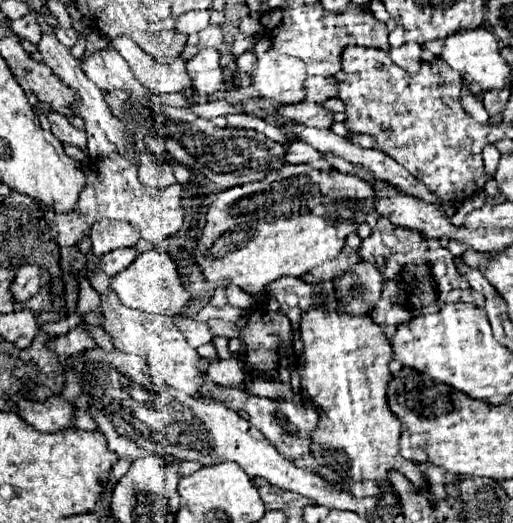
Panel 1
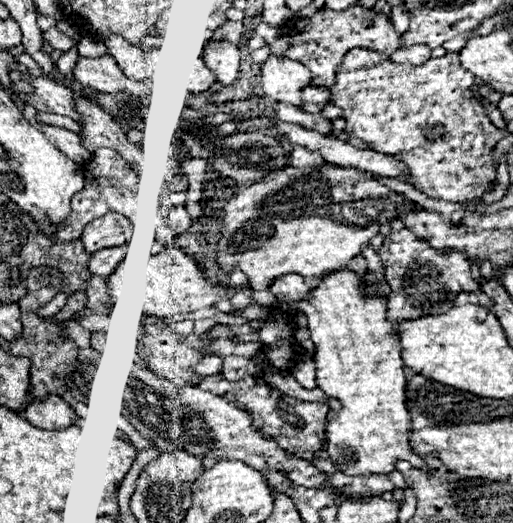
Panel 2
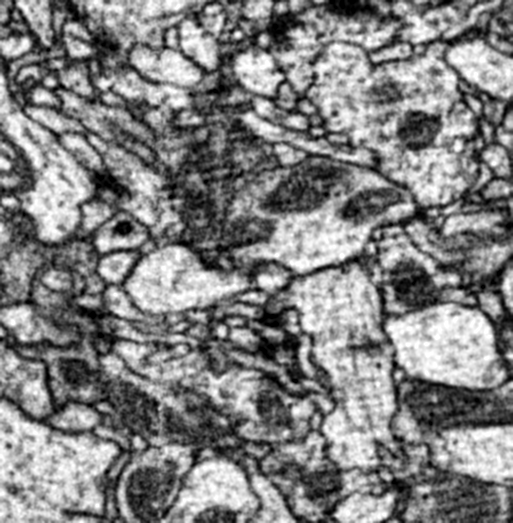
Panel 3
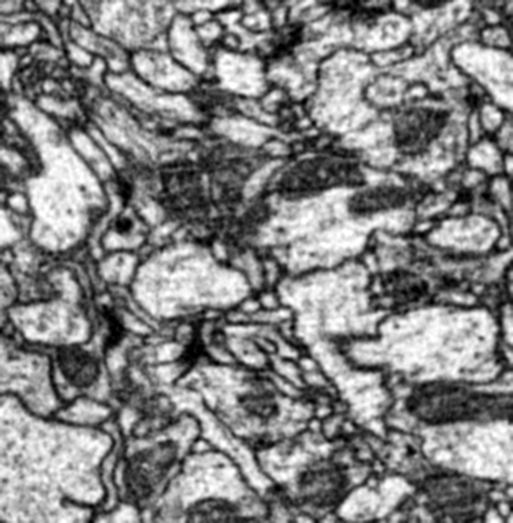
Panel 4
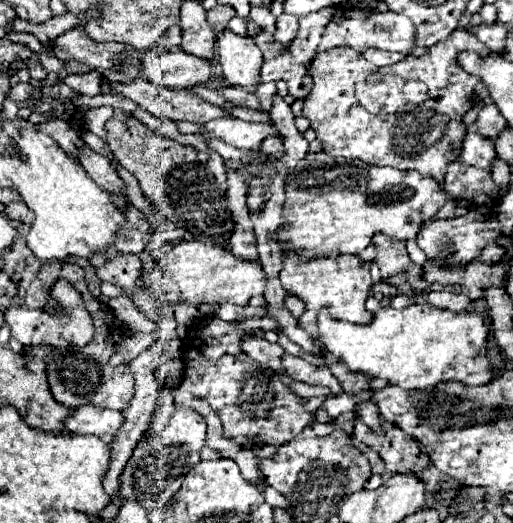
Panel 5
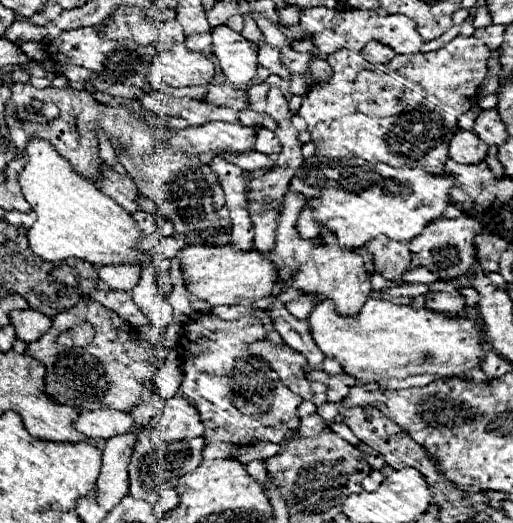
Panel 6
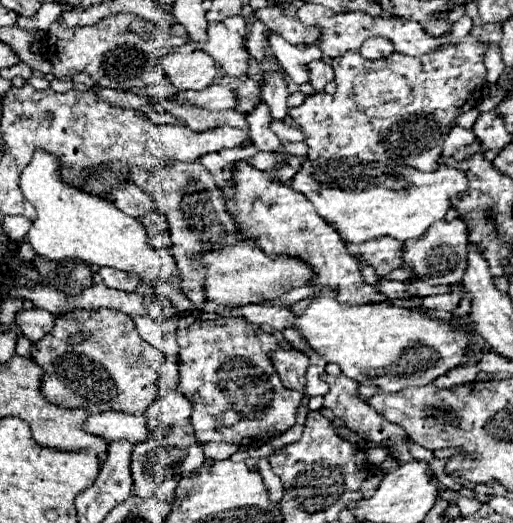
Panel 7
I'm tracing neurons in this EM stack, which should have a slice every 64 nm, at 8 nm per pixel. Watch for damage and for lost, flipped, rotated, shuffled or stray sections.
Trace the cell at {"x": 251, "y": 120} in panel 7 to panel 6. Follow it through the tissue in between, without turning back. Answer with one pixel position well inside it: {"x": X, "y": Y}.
{"x": 266, "y": 142}

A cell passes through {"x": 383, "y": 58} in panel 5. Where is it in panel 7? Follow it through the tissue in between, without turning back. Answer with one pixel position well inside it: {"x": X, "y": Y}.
{"x": 376, "y": 48}

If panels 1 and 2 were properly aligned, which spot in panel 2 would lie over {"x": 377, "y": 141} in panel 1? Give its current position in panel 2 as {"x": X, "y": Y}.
{"x": 388, "y": 145}

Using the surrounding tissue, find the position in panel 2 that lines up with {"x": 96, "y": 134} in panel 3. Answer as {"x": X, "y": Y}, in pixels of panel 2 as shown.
{"x": 87, "y": 132}

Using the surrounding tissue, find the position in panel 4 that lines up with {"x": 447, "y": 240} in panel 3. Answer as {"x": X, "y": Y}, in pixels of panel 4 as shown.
{"x": 447, "y": 241}

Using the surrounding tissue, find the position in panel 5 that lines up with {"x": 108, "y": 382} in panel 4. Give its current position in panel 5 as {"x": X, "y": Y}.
{"x": 109, "y": 386}

